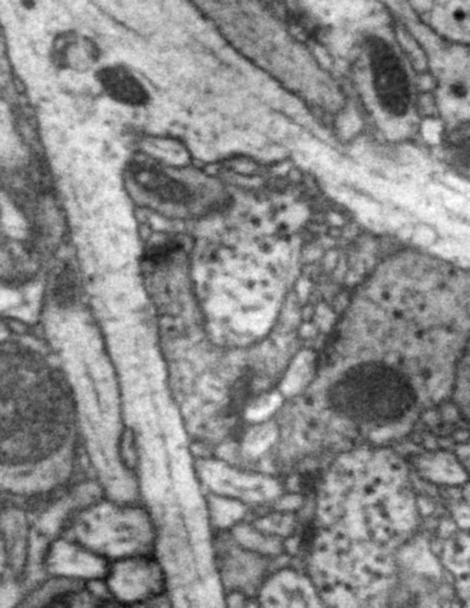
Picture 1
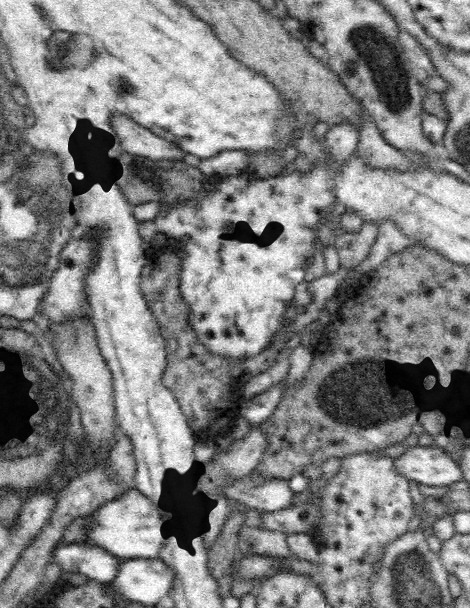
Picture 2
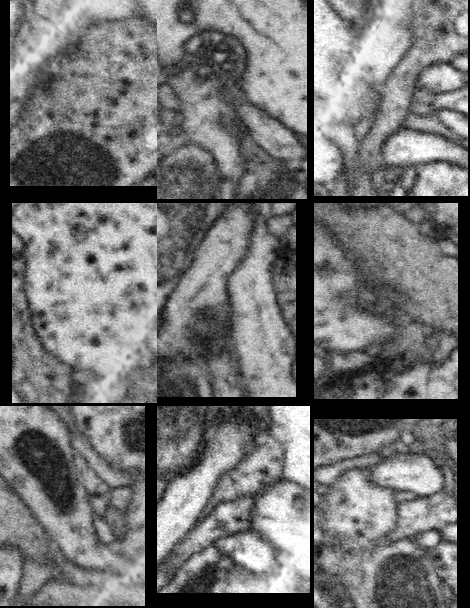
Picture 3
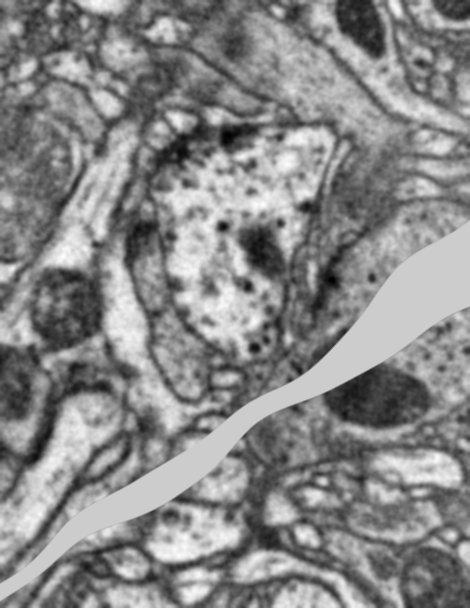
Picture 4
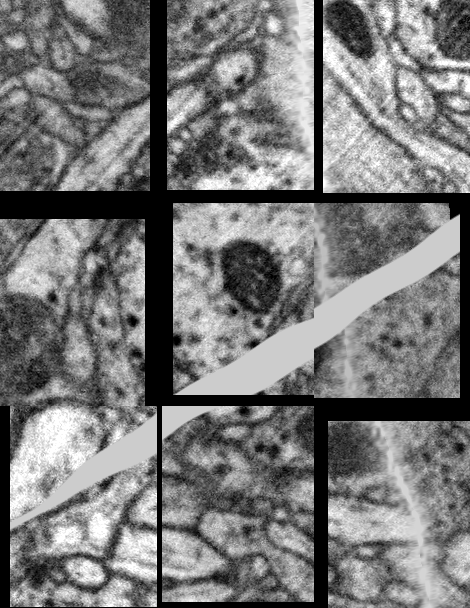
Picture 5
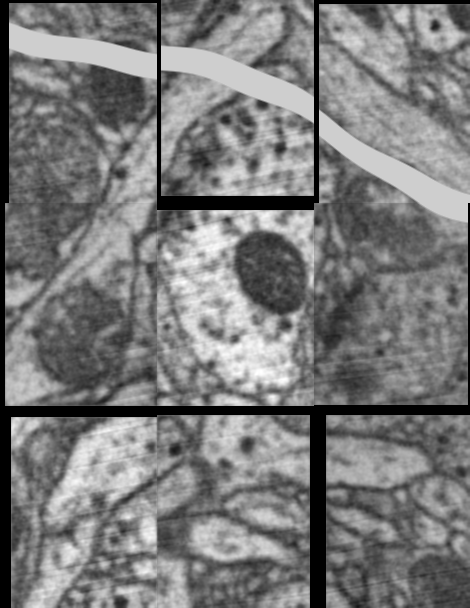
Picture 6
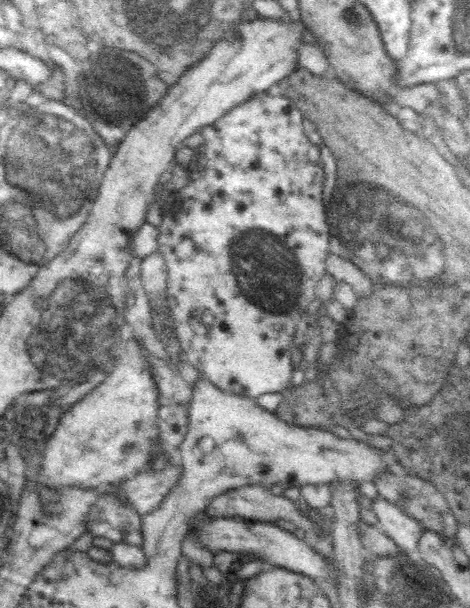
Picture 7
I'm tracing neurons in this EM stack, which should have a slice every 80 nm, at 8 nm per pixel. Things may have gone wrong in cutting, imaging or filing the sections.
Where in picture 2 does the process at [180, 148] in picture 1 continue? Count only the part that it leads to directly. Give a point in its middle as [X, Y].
[136, 140]

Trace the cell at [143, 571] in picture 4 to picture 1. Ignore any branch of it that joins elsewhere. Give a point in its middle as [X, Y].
[66, 558]

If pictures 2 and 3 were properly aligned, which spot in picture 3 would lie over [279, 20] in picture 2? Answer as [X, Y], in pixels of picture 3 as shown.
[418, 222]

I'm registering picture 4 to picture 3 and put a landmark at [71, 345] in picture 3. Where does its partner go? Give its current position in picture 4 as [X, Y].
[218, 321]

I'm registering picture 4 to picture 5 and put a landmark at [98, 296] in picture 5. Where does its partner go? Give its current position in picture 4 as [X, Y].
[140, 257]

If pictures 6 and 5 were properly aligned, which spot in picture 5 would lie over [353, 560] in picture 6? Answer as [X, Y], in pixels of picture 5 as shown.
[294, 583]

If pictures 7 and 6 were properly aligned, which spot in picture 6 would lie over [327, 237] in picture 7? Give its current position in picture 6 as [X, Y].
[326, 225]

